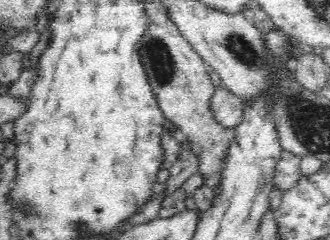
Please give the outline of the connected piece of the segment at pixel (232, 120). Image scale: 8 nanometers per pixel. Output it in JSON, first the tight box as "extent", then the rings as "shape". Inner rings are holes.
{"extent":[209,87,246,131],"shape":[[[227,87],[214,88],[209,106],[214,121],[224,131],[236,130],[242,125],[246,104]]]}

